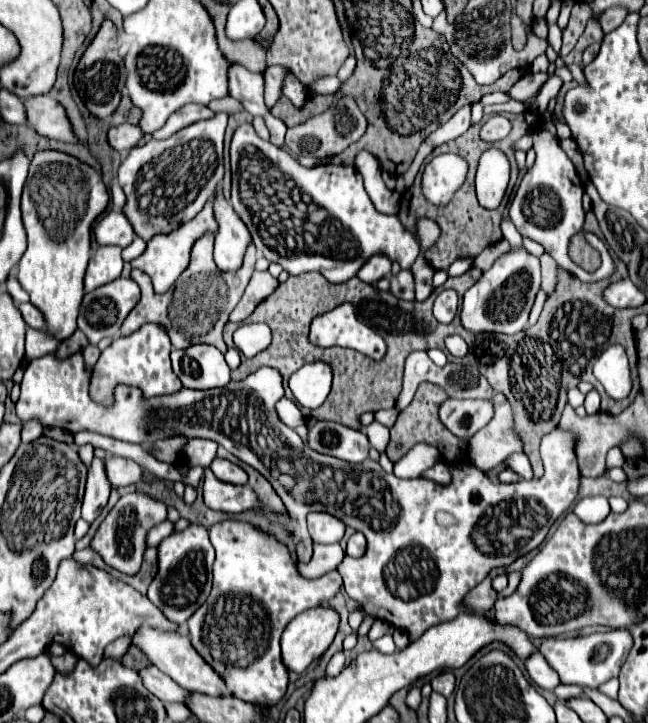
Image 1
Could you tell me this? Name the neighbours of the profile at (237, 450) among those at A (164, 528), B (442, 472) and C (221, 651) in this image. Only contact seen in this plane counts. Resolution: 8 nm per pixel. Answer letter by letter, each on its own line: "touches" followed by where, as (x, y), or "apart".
A: apart
B: touches (438, 482)
C: touches (341, 577)

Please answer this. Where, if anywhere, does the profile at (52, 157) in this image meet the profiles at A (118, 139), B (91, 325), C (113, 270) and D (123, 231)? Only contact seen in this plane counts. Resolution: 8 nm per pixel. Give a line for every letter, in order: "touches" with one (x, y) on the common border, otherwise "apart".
A: apart
B: touches (78, 310)
C: touches (85, 273)
D: touches (96, 219)

